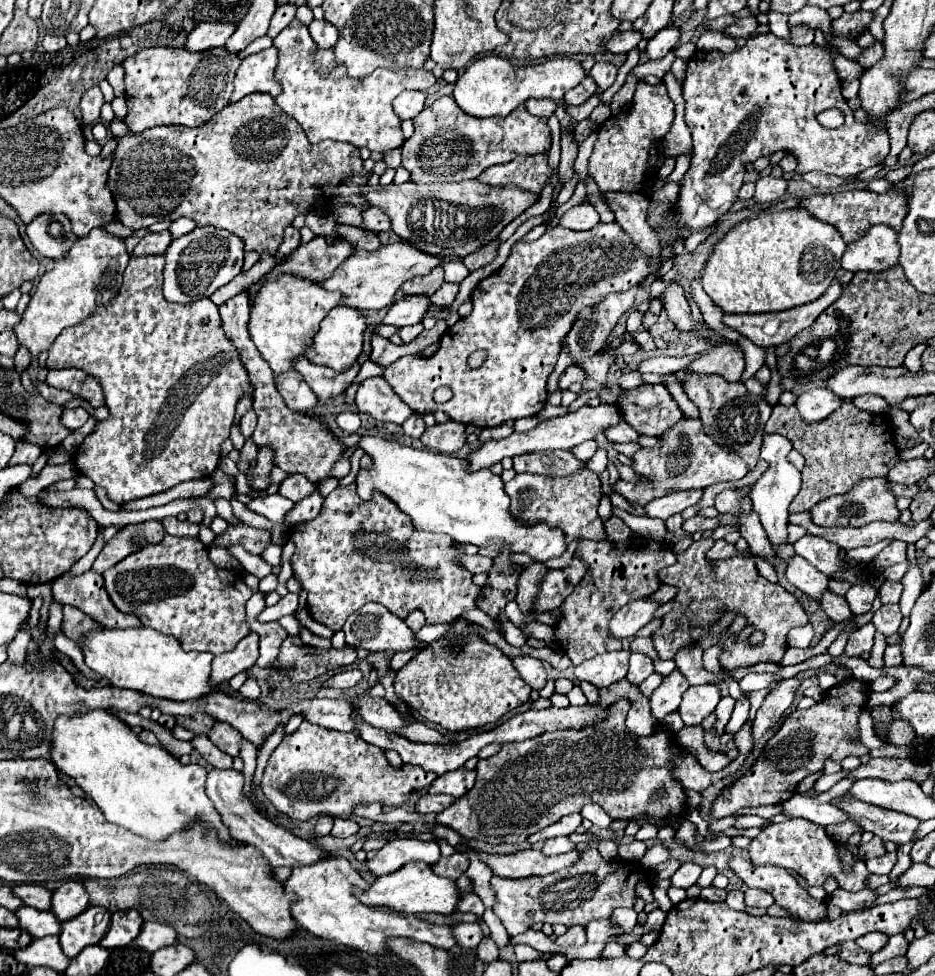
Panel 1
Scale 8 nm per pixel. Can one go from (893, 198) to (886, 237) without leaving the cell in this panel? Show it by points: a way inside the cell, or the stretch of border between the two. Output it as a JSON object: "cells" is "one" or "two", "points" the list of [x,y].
{"cells":"two","points":[[848,245],[851,242],[862,239],[877,224],[884,224],[889,228],[893,228],[898,233]]}

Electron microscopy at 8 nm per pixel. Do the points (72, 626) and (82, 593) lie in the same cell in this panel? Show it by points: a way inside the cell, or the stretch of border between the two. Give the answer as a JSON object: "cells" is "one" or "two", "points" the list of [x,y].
{"cells":"two","points":[[64,605],[69,605],[78,608],[81,612],[84,612],[84,615],[90,616],[93,620],[95,620],[96,623],[102,625],[102,627]]}

